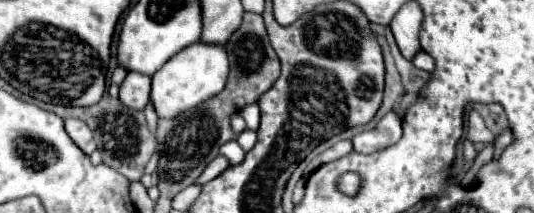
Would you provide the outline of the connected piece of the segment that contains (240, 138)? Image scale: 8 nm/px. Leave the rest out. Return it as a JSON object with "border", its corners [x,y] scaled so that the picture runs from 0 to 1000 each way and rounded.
{"border":[[[459,606],[451,634],[444,634],[444,671],[455,690],[455,709],[474,700],[478,662],[481,662],[481,624],[478,624],[478,615],[470,615],[470,606]]]}

